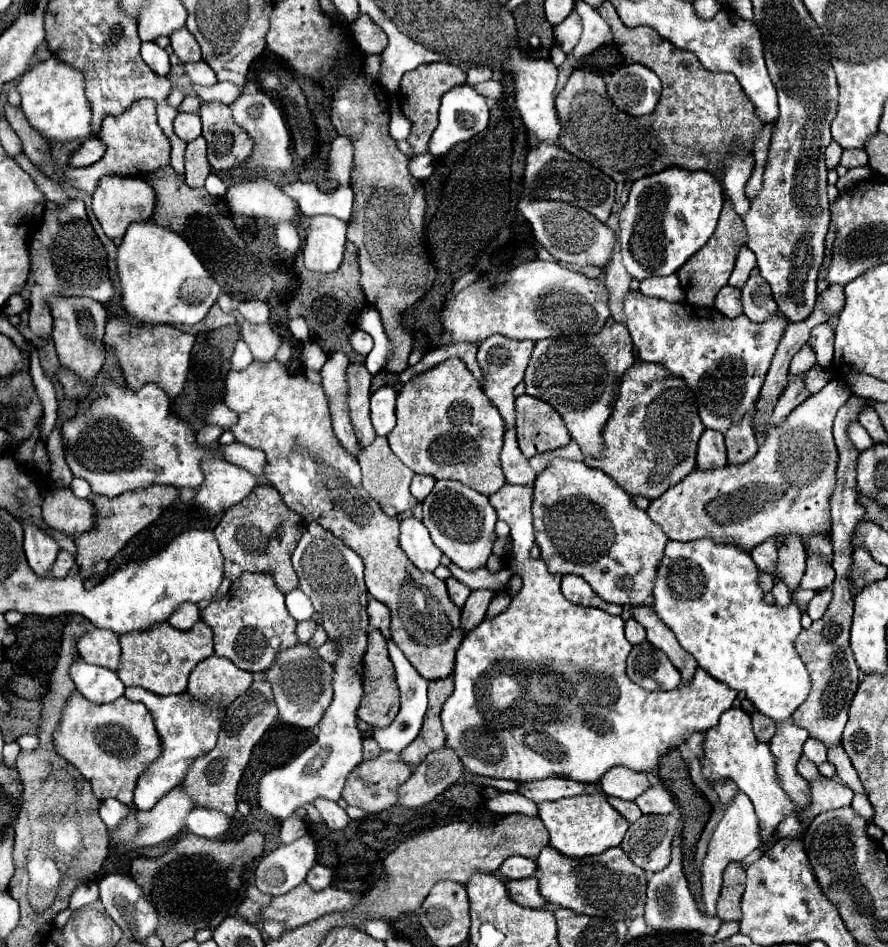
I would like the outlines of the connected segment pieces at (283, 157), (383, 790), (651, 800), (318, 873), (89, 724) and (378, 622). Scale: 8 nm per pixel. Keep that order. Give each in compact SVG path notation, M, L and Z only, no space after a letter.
M242 93L234 103L232 103L232 117L238 127L242 127L250 139L254 141L254 149L250 155L250 161L254 167L264 169L266 173L292 173L294 163L290 155L290 131L284 123L284 117L280 109L272 103L272 99L262 93Z
M384 751L380 753L378 759L366 759L362 761L348 777L346 781L346 787L344 787L344 793L342 793L342 799L348 803L348 805L354 805L354 807L360 807L360 809L366 809L366 811L372 811L372 813L380 813L392 805L396 805L396 799L398 799L398 787L412 775L412 767L406 765L398 753L390 753L390 751Z
M654 785L646 793L636 797L636 805L640 807L642 813L660 813L660 815L668 815L676 809L672 797L662 785Z
M314 865L306 877L306 883L316 891L330 887L332 881L334 881L334 871L330 867L324 867L324 865Z
M78 691L72 693L62 711L60 727L54 733L54 745L62 757L76 765L100 801L114 797L122 803L132 803L140 773L144 773L162 753L154 719L144 703L120 697L114 703L98 705L84 699Z
M370 599L368 601L368 615L370 615L370 625L384 631L390 627L390 611L384 603L376 601L376 599Z

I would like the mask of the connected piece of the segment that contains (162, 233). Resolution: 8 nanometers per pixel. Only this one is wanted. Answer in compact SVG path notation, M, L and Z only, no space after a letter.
M154 221L132 223L118 247L116 275L120 281L122 309L146 325L196 325L200 323L220 295L218 283L204 269L190 245L156 225Z

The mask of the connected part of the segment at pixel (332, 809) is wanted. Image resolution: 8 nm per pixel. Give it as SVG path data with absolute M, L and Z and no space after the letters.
M318 797L314 801L314 807L318 809L318 813L322 815L324 823L330 829L344 829L348 825L348 821L350 821L350 817L346 815L346 811L338 803L334 803L334 801L328 801L328 799Z

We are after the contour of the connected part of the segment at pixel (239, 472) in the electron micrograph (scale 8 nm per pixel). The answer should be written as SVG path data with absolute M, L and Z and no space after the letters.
M224 459L204 461L202 469L206 479L198 489L194 501L208 515L228 511L232 505L238 505L244 497L248 497L256 487L254 475Z

